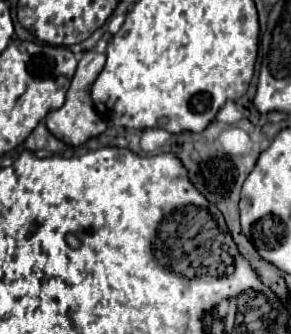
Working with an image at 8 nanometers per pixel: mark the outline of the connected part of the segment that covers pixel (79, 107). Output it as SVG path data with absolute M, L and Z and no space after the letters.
M85 52L83 56L81 56L81 60L79 60L79 64L77 64L77 70L75 70L75 76L73 76L73 80L71 80L71 86L69 86L69 90L67 90L67 98L65 98L65 104L61 106L61 108L57 108L57 110L51 110L47 116L45 116L45 124L47 124L47 128L49 128L49 132L55 136L55 138L59 138L59 140L63 140L63 142L67 142L67 144L73 144L73 146L81 146L81 144L85 144L89 138L95 138L95 136L99 136L105 128L107 128L107 124L105 124L105 120L101 120L99 116L97 116L97 112L95 112L95 108L93 108L93 102L91 102L91 86L93 86L93 82L95 82L95 78L97 78L97 74L103 70L103 66L105 66L105 54L97 54L97 52Z

